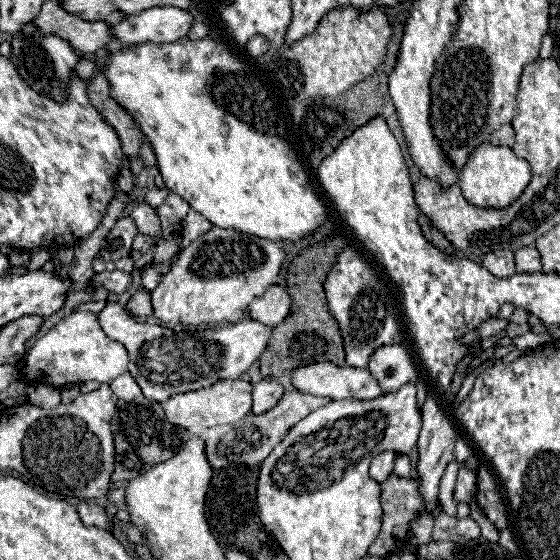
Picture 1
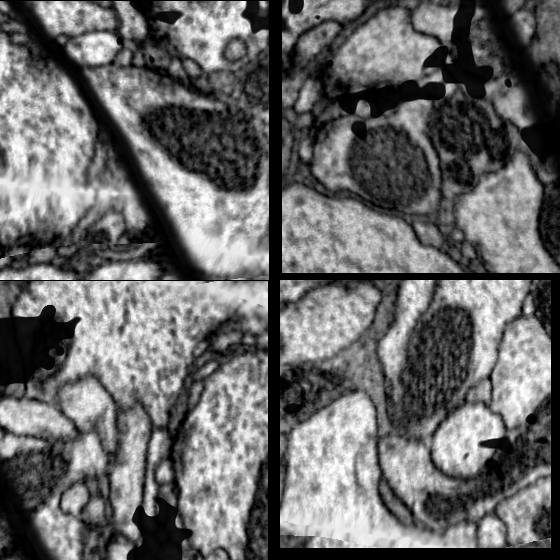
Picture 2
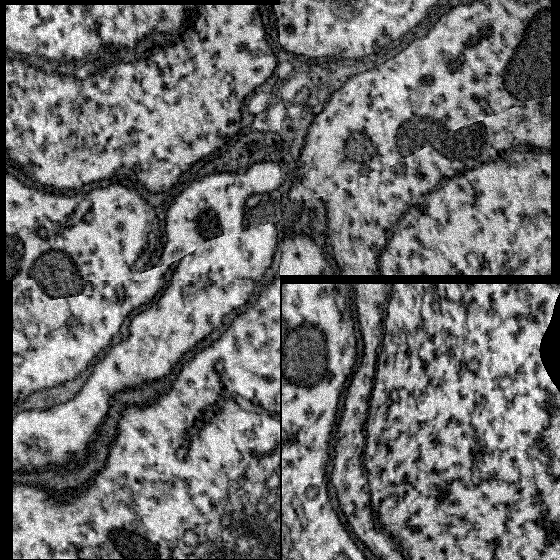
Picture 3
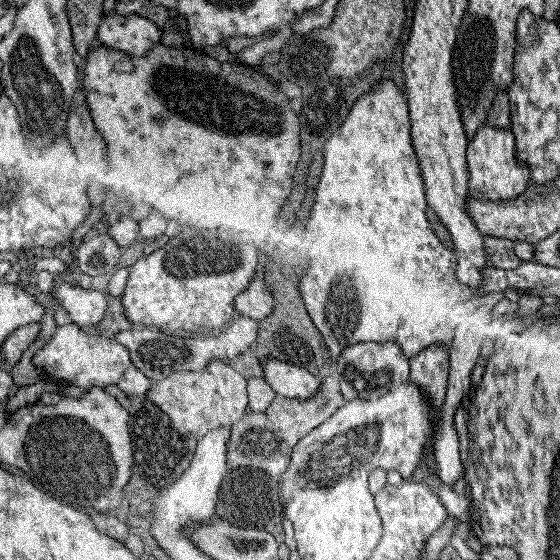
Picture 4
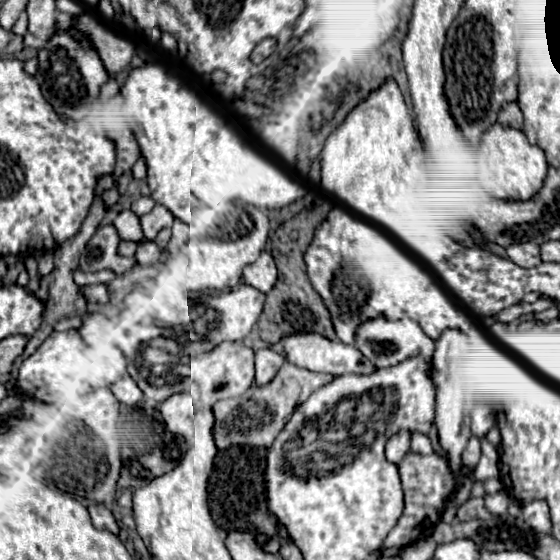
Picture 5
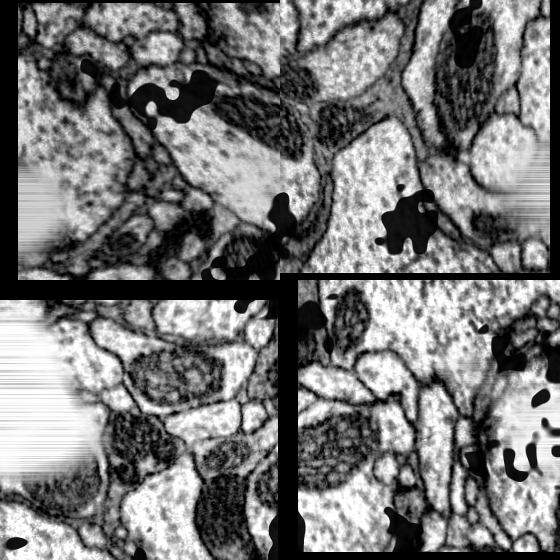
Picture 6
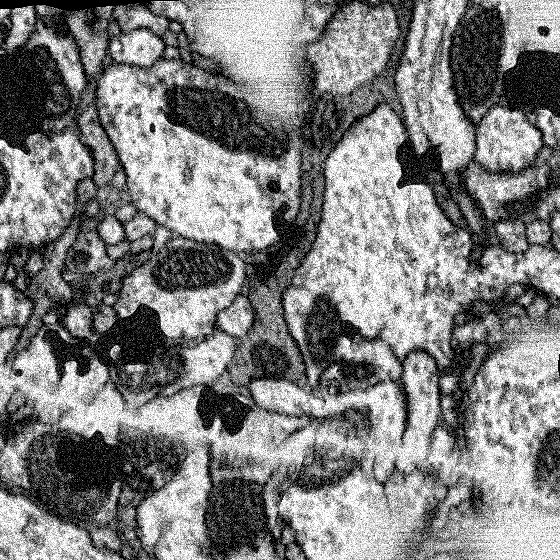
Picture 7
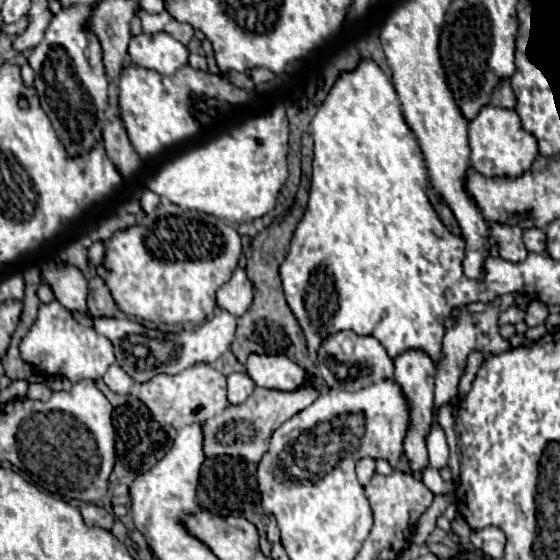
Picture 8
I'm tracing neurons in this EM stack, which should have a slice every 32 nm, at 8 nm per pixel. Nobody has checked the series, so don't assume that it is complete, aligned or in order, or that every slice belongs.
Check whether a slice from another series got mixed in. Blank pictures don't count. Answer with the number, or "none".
3

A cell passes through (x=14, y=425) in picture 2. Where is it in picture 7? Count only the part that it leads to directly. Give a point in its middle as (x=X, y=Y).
(x=279, y=396)

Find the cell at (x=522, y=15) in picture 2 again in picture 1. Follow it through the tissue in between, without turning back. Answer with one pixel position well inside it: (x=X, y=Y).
(x=272, y=308)

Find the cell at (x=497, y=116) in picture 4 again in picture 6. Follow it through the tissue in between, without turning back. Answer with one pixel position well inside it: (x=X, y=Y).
(x=511, y=101)

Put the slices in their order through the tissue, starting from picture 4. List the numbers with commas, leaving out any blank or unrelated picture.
4, 8, 7, 5, 1, 6, 2

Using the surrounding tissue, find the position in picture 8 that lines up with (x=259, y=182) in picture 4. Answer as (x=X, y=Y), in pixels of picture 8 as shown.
(x=254, y=159)

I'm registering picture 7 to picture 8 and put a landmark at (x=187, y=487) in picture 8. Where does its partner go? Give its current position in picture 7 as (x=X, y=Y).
(x=197, y=510)

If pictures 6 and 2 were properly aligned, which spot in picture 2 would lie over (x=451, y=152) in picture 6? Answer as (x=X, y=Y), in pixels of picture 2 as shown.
(x=413, y=435)

